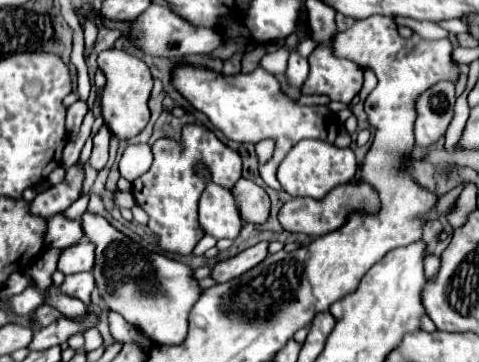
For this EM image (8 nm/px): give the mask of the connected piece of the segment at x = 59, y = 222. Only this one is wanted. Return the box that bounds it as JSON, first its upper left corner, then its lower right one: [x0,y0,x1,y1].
[45,213,83,247]

